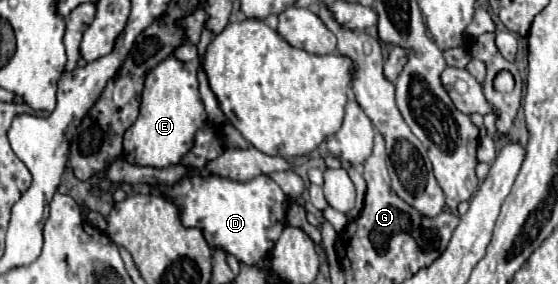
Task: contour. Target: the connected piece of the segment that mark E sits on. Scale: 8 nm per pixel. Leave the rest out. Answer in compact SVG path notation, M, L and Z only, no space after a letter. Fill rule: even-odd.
M169 56L147 74L139 118L123 136L123 158L129 164L155 168L179 164L181 158L193 148L195 132L205 126L205 122L207 114L199 96L197 66Z

